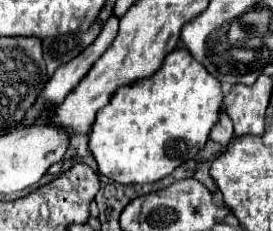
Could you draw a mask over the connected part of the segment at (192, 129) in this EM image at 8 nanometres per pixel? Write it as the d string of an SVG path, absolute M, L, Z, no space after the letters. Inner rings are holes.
M175 48L171 54L167 54L163 66L153 76L137 80L129 86L121 86L113 92L109 104L97 112L89 136L89 148L99 164L99 172L111 180L119 184L157 182L171 174L177 166L181 166L185 154L187 160L197 156L197 152L205 146L209 138L209 130L219 122L221 108L223 92L219 80L209 74L201 64L197 64L187 48Z

